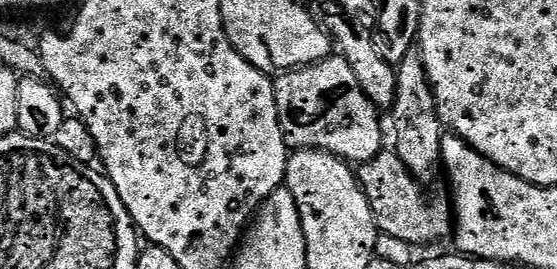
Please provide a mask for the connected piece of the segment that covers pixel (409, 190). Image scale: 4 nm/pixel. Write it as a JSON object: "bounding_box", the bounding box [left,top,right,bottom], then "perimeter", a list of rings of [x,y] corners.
{"bounding_box":[355,150,454,246],"perimeter":[[[382,150],[372,160],[359,165],[355,174],[376,215],[376,227],[390,238],[398,238],[411,246],[436,244],[453,235],[454,209],[447,199],[428,200],[425,189],[406,170],[402,158],[394,150]]]}

